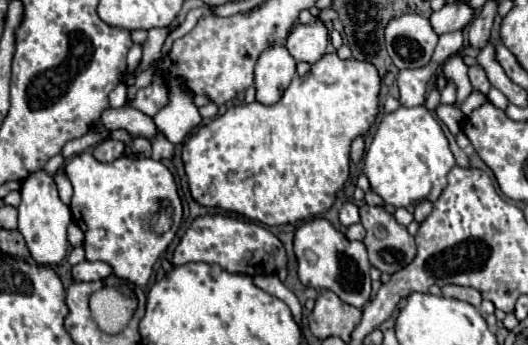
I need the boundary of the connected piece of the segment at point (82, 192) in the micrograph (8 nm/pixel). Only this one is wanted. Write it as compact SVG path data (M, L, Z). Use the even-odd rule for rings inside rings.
M91 151L73 155L67 161L65 171L75 189L69 207L73 221L85 233L83 247L87 261L105 261L113 267L117 277L147 287L153 265L173 241L183 215L171 171L155 159L119 157L113 163L101 163ZM169 207L173 209L171 229L165 233L151 231L151 215Z

